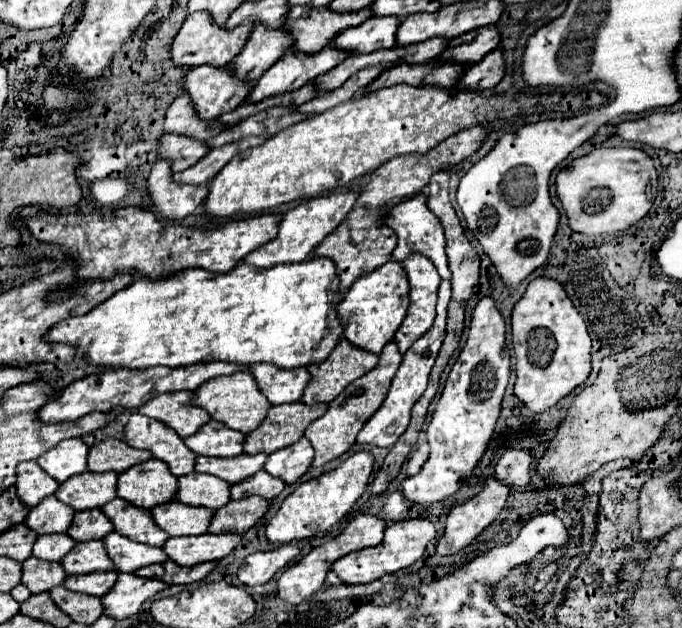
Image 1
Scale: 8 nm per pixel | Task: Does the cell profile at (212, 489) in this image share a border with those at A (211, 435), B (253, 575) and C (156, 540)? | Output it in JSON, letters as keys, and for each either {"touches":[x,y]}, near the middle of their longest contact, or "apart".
{"A":"apart","B":"apart","C":"apart"}

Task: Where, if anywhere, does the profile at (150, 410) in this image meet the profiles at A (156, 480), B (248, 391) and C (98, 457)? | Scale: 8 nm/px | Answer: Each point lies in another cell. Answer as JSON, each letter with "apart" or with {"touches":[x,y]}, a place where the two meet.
{"A":"apart","B":{"touches":[199,406]},"C":"apart"}

